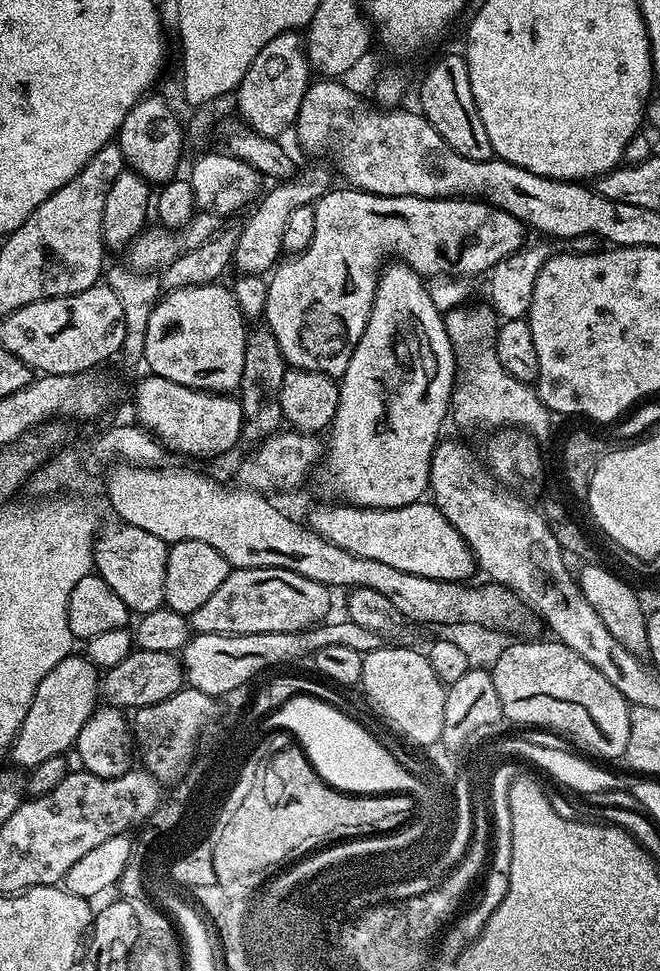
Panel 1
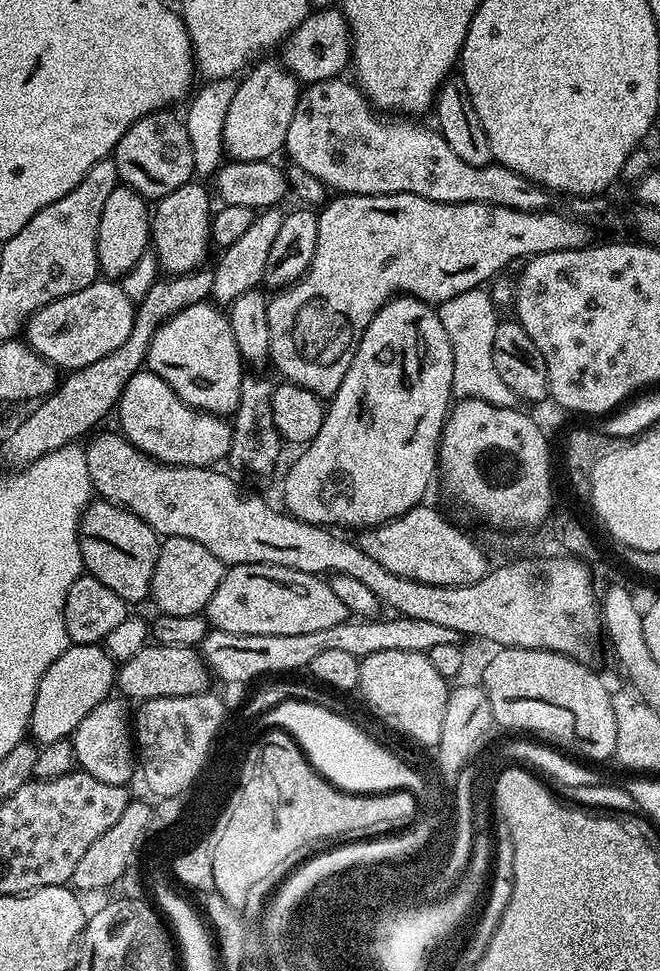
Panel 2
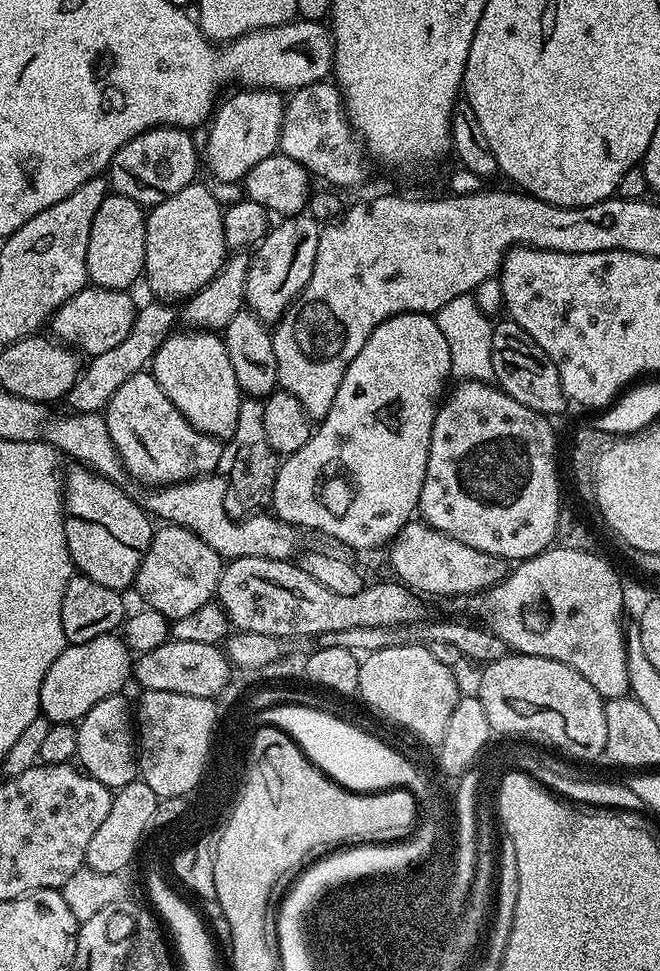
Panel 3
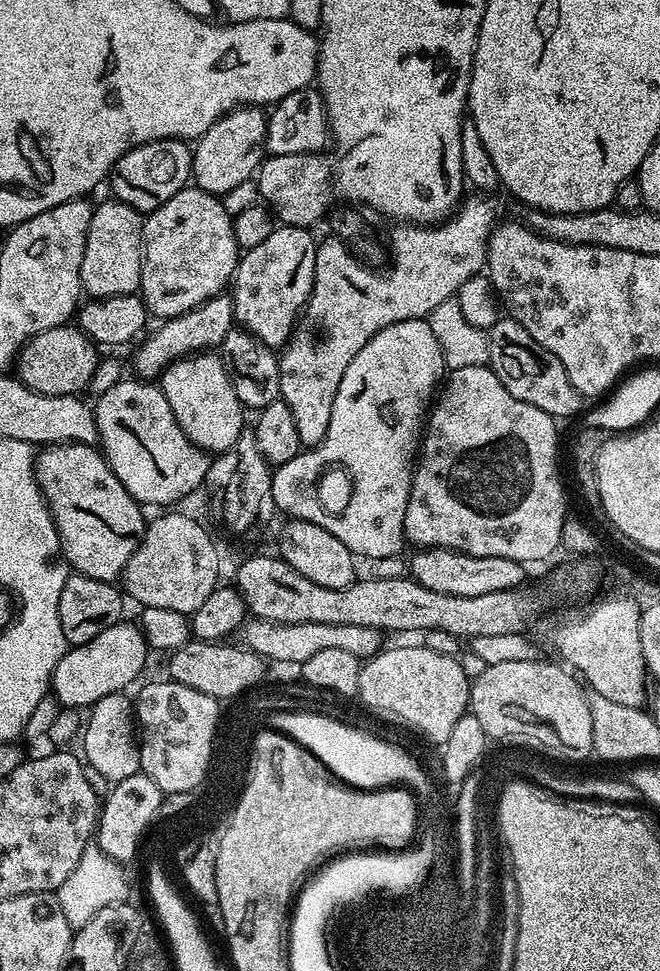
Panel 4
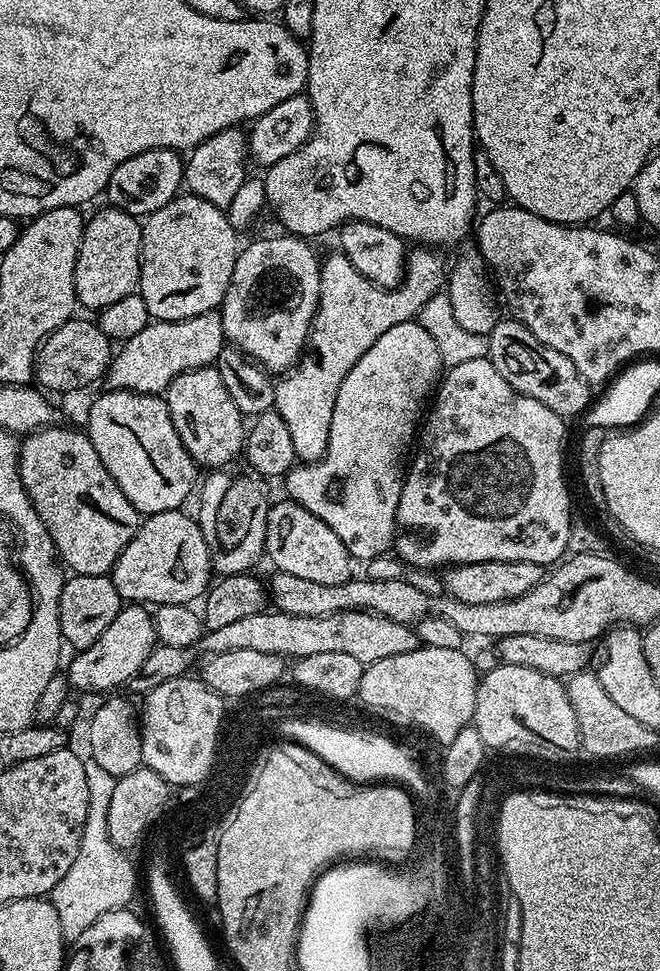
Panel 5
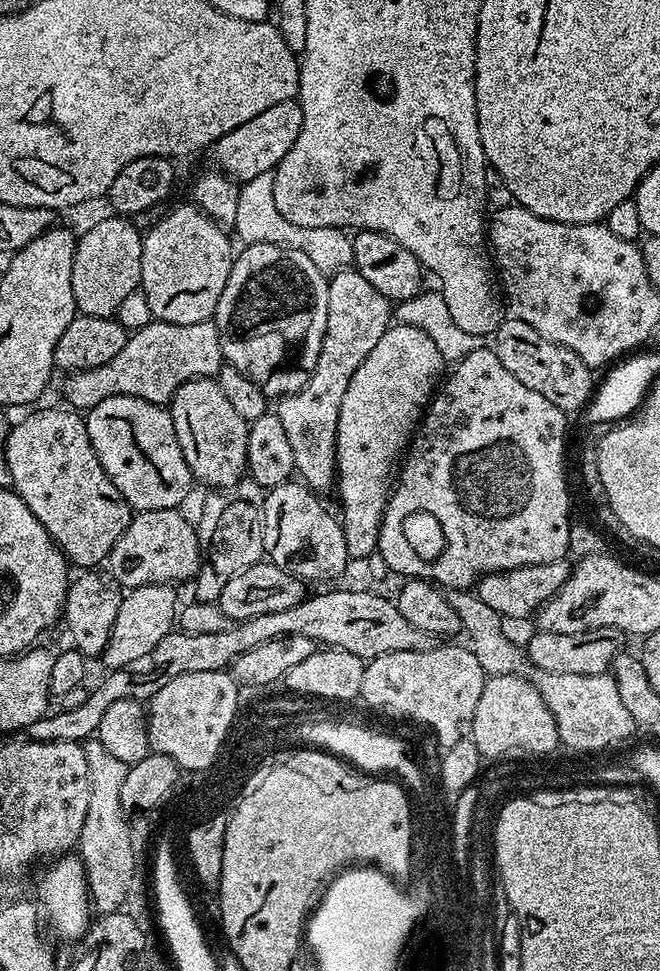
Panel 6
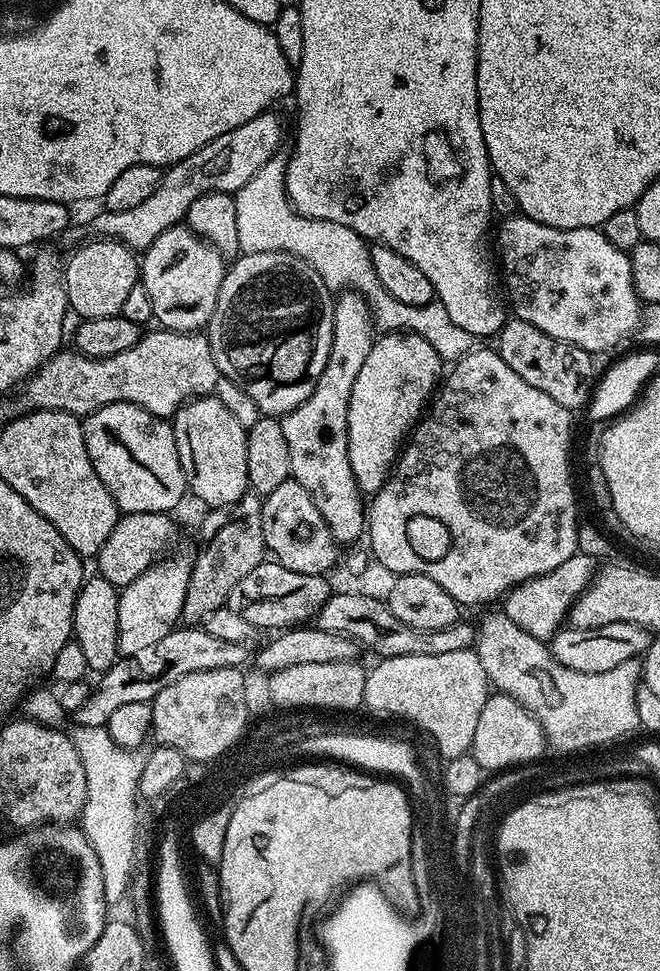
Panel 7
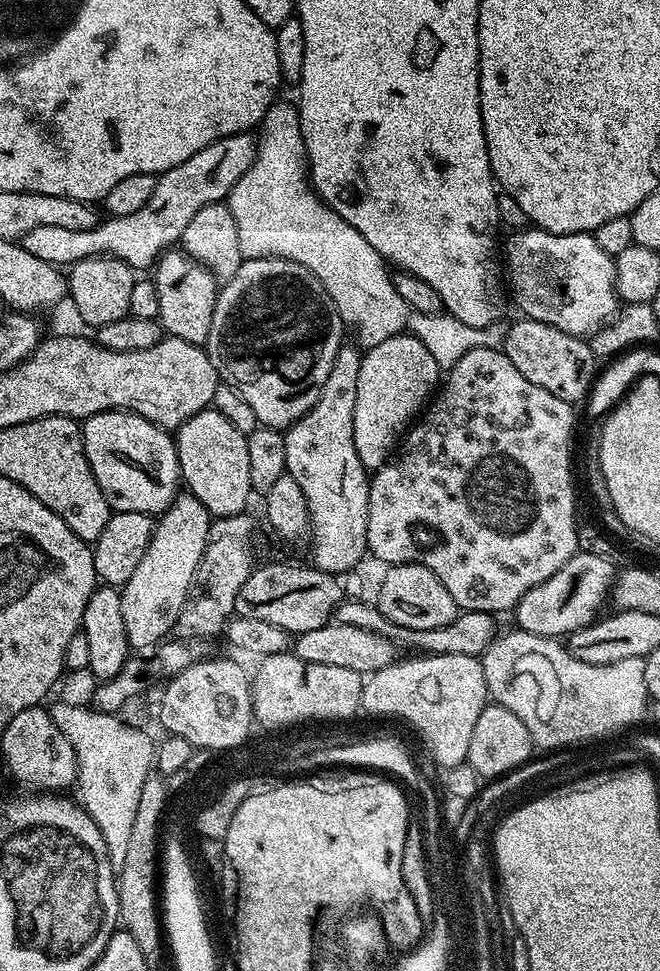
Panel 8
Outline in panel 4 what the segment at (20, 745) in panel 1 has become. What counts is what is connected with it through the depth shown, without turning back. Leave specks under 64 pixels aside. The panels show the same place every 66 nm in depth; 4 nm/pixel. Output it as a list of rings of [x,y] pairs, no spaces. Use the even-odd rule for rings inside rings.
[[[121,622],[102,630],[102,634],[90,638],[90,642],[69,647],[58,662],[52,675],[51,695],[61,708],[91,709],[106,694],[124,692],[140,676],[144,663],[150,657],[150,649],[139,623]]]

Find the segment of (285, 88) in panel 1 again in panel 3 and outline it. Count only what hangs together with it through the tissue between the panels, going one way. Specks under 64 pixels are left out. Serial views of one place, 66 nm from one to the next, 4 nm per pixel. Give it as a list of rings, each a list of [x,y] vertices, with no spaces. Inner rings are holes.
[[[245,88],[233,92],[236,93],[225,104],[223,101],[213,111],[208,141],[202,144],[202,160],[212,171],[211,179],[222,183],[243,181],[244,175],[254,170],[262,158],[277,155],[286,103],[285,97],[271,88]]]

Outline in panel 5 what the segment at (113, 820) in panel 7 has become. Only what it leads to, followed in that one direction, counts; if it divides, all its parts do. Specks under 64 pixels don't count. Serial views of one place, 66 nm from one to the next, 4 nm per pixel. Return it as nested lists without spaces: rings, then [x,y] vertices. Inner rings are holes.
[[[95,762],[89,763],[87,769],[88,813],[78,858],[74,858],[74,866],[70,866],[66,878],[62,878],[50,894],[52,905],[58,910],[58,922],[62,922],[62,934],[68,942],[75,942],[82,930],[94,926],[102,914],[129,907],[136,892],[136,868],[128,857],[131,855],[112,840],[108,825],[110,798],[114,795],[117,777],[111,776]]]

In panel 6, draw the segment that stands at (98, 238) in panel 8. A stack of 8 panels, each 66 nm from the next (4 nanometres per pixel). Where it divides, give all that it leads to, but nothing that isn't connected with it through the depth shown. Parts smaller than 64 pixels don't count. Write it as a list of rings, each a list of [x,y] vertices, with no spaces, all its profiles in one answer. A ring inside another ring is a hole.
[[[296,100],[278,102],[278,106],[270,106],[270,110],[262,110],[262,114],[254,114],[250,122],[242,122],[238,130],[230,130],[222,138],[218,138],[210,149],[210,155],[216,159],[215,167],[225,176],[237,182],[253,180],[258,174],[272,172],[286,158],[290,146],[298,138],[298,130],[302,130],[302,106]]]

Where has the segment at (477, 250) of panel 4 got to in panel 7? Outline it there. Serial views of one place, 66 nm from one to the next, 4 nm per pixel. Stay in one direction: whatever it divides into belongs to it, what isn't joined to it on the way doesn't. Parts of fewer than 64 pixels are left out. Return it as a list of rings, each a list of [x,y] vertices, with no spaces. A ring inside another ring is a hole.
[[[344,290],[335,297],[334,338],[330,346],[330,358],[326,358],[326,370],[314,386],[314,394],[306,402],[290,410],[280,420],[282,434],[286,434],[286,446],[290,446],[291,479],[297,480],[316,499],[318,510],[330,526],[337,545],[352,546],[366,532],[366,504],[360,487],[356,484],[354,470],[350,470],[348,450],[348,411],[350,393],[362,371],[362,362],[370,354],[374,343],[374,321],[368,301],[359,292]]]

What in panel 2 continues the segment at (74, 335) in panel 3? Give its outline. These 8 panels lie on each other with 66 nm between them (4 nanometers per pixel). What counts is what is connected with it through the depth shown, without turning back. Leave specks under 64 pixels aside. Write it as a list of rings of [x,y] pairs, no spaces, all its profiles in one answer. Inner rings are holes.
[[[98,278],[82,290],[42,306],[24,325],[23,339],[57,370],[75,370],[98,362],[110,350],[118,350],[134,326],[136,304],[120,284],[112,278]]]

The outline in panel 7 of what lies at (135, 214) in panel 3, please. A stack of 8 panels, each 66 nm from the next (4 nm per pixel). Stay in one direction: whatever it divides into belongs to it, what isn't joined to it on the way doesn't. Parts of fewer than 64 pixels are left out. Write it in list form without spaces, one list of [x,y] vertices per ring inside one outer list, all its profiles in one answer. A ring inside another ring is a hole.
[[[92,238],[89,244],[84,244],[76,253],[73,254],[62,268],[64,277],[64,289],[68,295],[68,306],[73,313],[77,312],[80,320],[90,318],[110,318],[120,315],[123,304],[134,290],[134,286],[140,283],[140,260],[137,253],[126,247],[120,240],[111,238]]]

